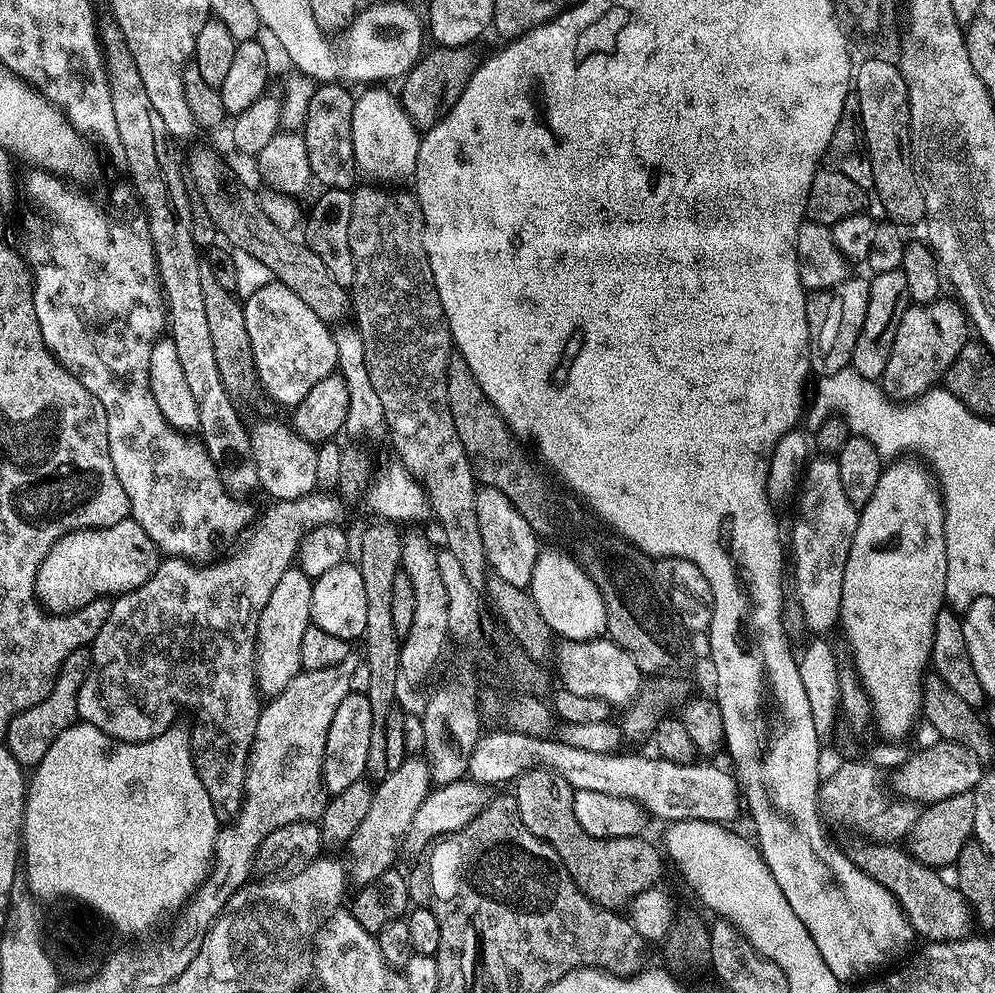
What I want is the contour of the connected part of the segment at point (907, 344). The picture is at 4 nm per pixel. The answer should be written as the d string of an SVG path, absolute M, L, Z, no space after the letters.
M937 298L929 304L909 303L902 322L898 322L898 334L894 334L894 346L890 346L890 362L886 362L882 377L884 393L897 402L915 400L929 391L969 343L970 321L963 307L955 299L944 299Z

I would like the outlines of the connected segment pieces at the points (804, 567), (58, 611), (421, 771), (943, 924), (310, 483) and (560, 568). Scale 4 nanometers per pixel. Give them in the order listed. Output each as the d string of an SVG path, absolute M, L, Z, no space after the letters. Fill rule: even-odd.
M835 458L809 459L798 488L796 521L792 524L792 548L790 544L790 576L796 579L796 600L800 603L800 612L804 615L804 624L812 632L828 632L840 622L842 610L842 578L846 578L846 558L850 558L850 546L858 530L860 514L846 498L842 490L842 478L838 474L838 462Z
M129 518L105 528L83 528L58 538L58 542L50 546L50 554L42 558L42 566L38 566L36 575L36 599L45 613L67 616L95 600L124 596L142 586L142 582L146 582L150 574L154 574L161 559L161 553L150 534L146 534L146 530L142 530L142 526L138 526L134 519Z
M406 758L402 766L391 769L386 779L375 785L370 810L366 810L366 818L362 818L362 826L354 830L354 838L350 838L346 849L346 872L356 886L363 886L374 882L378 874L389 871L396 860L396 855L401 855L402 841L405 834L410 830L410 822L414 822L414 814L418 814L418 806L428 797L430 787L433 785L432 776L428 773L428 762L423 758Z
M868 842L865 848L853 851L851 857L874 882L878 882L900 903L913 933L921 941L948 944L952 940L967 940L974 932L974 913L968 899L955 883L943 880L941 873L918 862L903 847L895 848L889 842ZM973 924L973 928L972 928Z
M260 420L251 425L248 433L254 462L258 466L260 488L272 495L273 501L297 500L317 491L316 473L318 458L317 445L297 434L291 423L283 424L280 420Z
M541 551L539 558L534 562L534 574L530 585L532 597L542 618L545 619L546 626L557 637L565 640L601 639L608 631L602 594L595 590L572 592L574 560L569 553L568 556L564 552Z

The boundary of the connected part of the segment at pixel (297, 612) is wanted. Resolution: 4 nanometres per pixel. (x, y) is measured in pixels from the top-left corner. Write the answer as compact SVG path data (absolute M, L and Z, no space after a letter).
M299 567L288 568L278 578L274 594L266 602L258 618L256 635L256 686L259 695L264 698L275 698L302 670L302 634L310 626L310 602L312 601L313 577L300 571Z

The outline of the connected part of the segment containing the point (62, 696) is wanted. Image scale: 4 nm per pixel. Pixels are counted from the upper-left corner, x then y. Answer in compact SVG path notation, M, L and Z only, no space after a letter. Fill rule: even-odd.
M89 649L74 650L74 654L70 654L70 658L66 658L66 662L60 668L60 673L50 694L46 694L46 698L42 698L42 702L38 702L38 706L30 706L30 710L18 714L10 722L6 747L10 750L10 754L14 754L14 758L20 765L35 766L39 764L46 754L46 750L50 750L54 738L58 738L58 734L62 734L62 730L66 730L71 724L77 723L76 699L80 688L84 685L85 678L88 677L89 667Z

